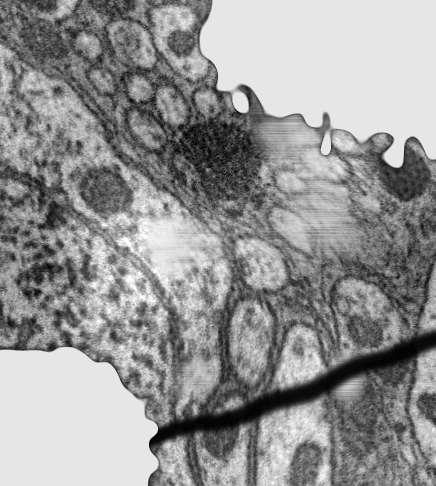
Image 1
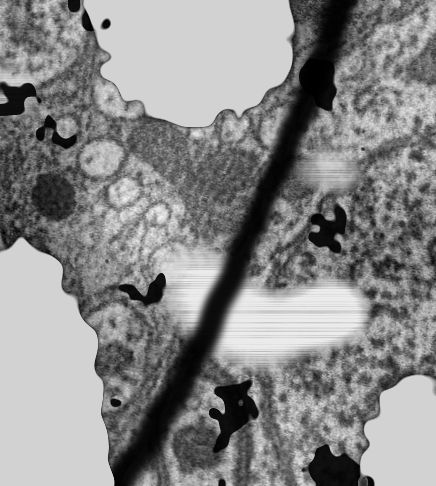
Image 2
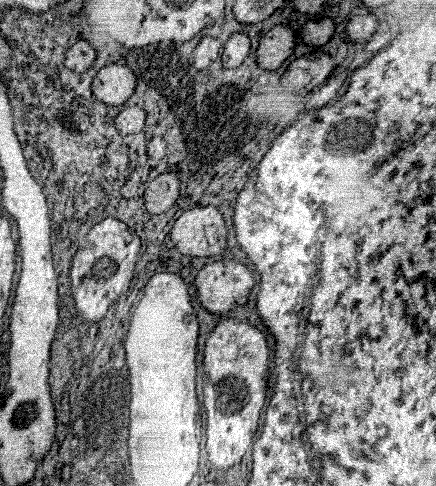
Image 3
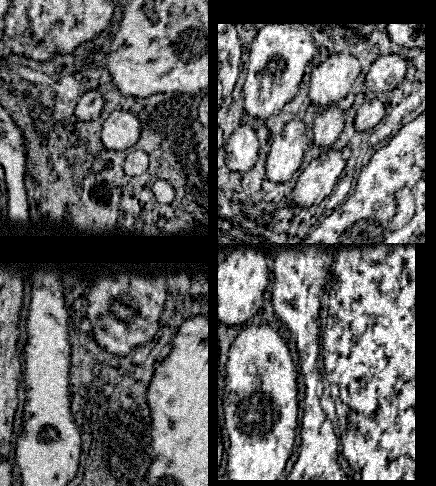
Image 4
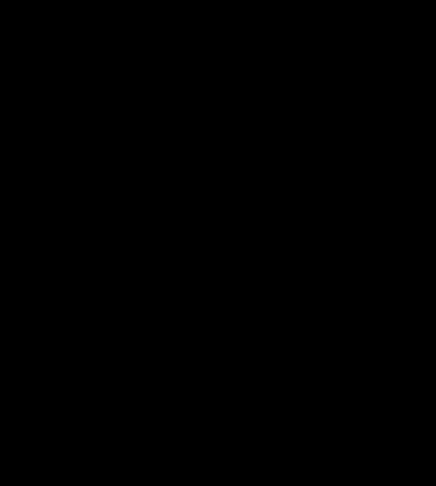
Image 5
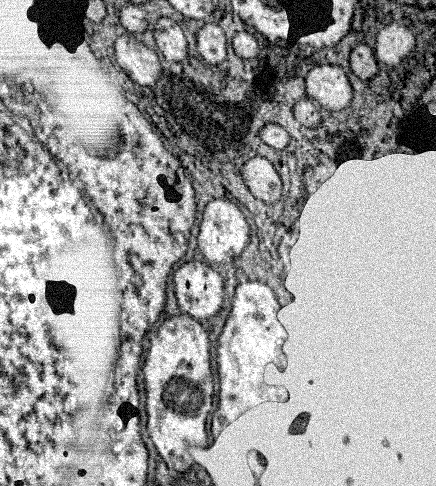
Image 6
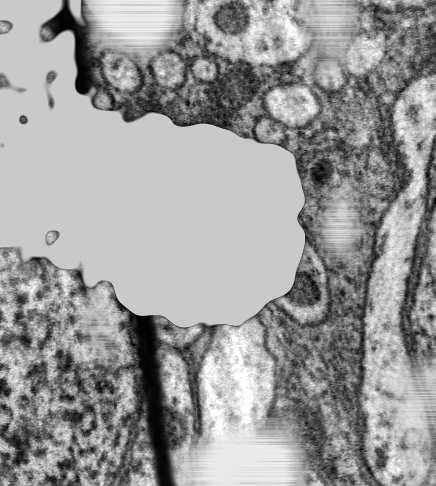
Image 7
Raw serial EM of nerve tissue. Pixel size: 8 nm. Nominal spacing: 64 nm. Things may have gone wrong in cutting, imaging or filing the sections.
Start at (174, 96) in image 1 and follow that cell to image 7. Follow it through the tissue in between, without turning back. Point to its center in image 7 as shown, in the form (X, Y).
(123, 75)

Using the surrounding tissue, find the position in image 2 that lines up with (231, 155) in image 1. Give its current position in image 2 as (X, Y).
(207, 188)

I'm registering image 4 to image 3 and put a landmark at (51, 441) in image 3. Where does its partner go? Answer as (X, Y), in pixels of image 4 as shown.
(74, 468)

